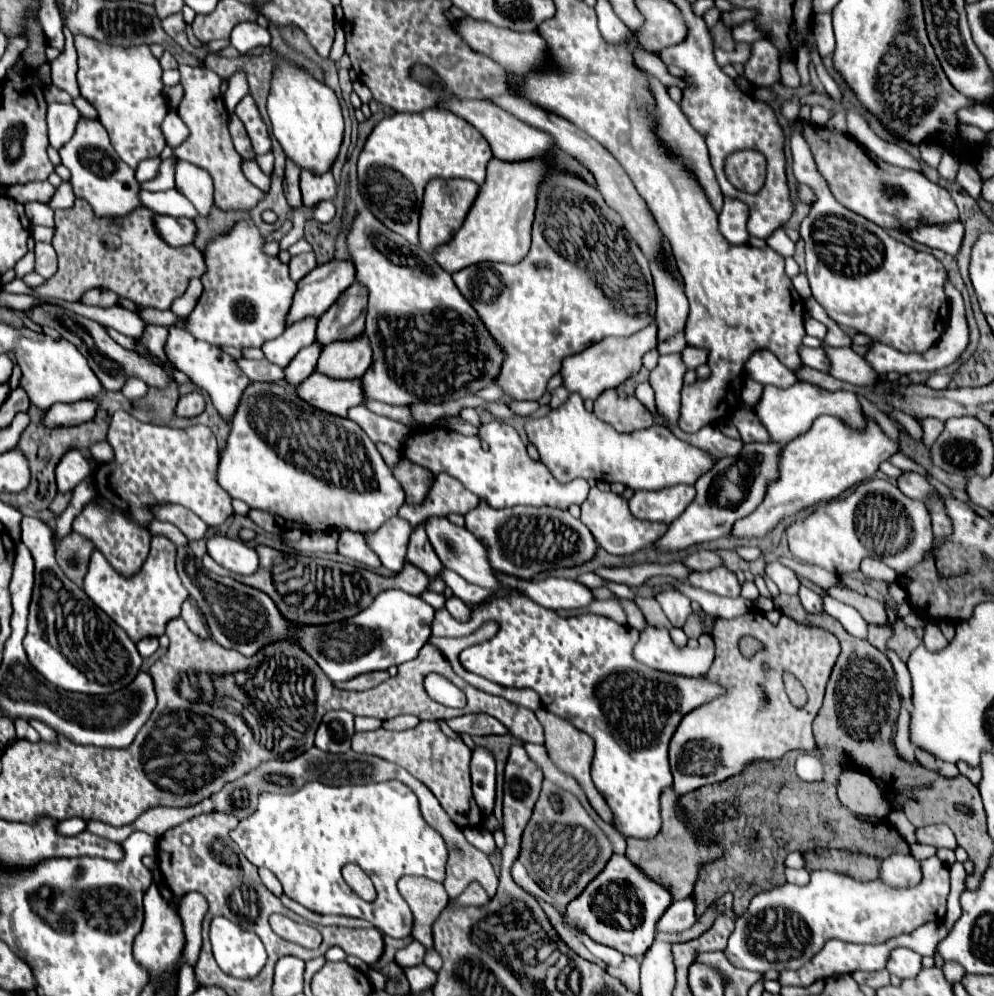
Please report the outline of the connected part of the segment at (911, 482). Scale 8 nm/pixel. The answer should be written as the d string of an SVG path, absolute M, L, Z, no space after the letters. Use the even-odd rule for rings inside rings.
M904 472L900 478L898 478L898 488L910 496L910 498L918 498L918 500L926 500L926 496L930 492L934 492L934 486L924 478L920 476L918 472Z

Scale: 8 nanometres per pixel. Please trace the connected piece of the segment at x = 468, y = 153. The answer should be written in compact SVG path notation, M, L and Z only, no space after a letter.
M430 108L418 114L402 114L396 112L392 116L384 116L372 134L366 140L366 148L362 148L358 158L358 182L362 188L362 196L366 206L372 210L372 214L386 224L390 230L398 232L412 244L418 242L418 212L422 206L422 194L424 186L430 178L468 178L476 184L482 184L486 178L486 164L492 158L490 146L484 140L484 136L472 128L466 120L458 118L456 114L448 110Z

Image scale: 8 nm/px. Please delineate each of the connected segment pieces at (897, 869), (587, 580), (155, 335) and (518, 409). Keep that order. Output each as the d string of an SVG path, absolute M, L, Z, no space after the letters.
M892 854L882 860L880 864L880 878L886 886L896 886L896 888L906 888L906 886L916 886L922 878L920 874L920 864L914 860L910 854Z
M593 572L581 574L577 580L579 582L582 582L582 584L585 586L588 586L588 588L605 587L607 584L607 581L605 579L599 577Z
M152 324L152 326L146 326L146 328L144 328L142 336L136 338L136 342L138 342L140 346L144 346L144 348L148 350L148 354L156 356L156 358L162 360L164 364L170 364L170 360L168 360L166 354L164 354L166 338L168 338L168 328L164 328L164 326L154 326L154 324Z
M512 401L508 403L508 406L520 416L529 416L540 407L537 401Z

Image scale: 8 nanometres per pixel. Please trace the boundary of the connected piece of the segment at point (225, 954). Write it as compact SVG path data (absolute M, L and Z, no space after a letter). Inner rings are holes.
M228 918L212 920L210 940L218 966L234 978L254 978L266 964L262 940Z

